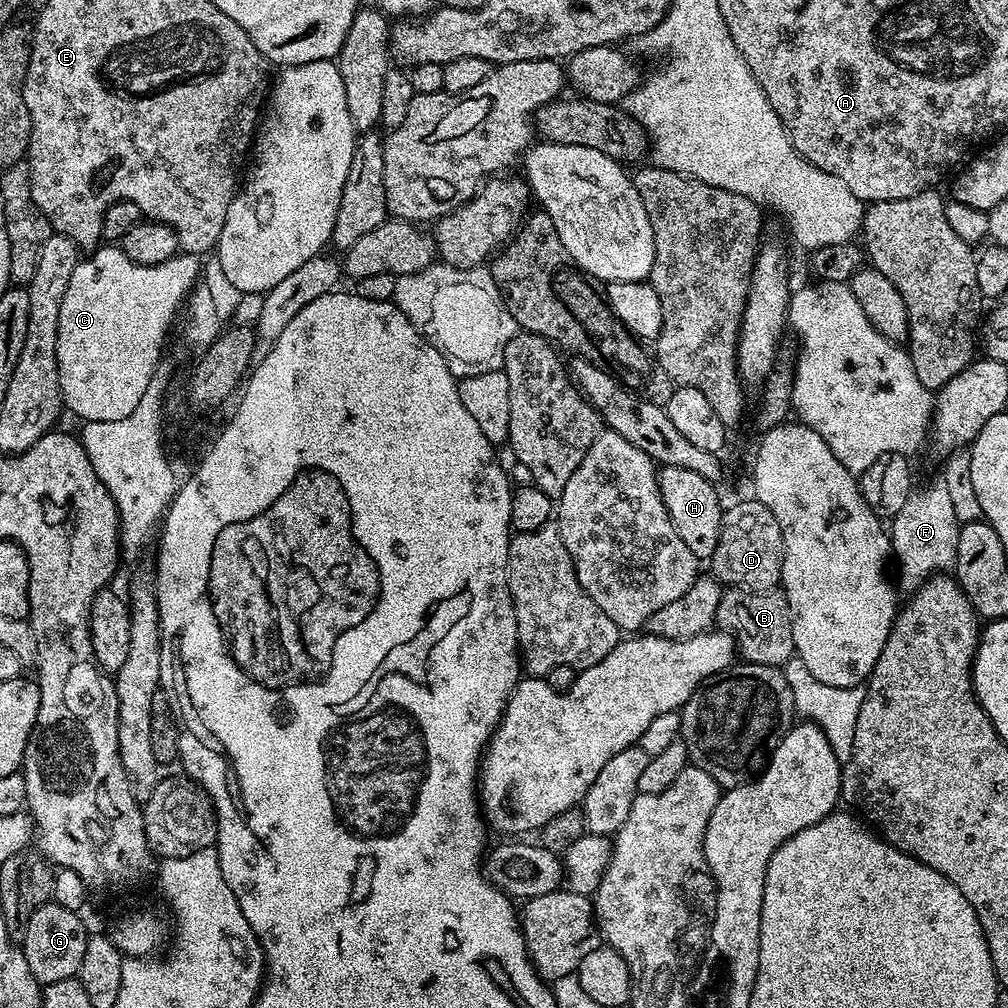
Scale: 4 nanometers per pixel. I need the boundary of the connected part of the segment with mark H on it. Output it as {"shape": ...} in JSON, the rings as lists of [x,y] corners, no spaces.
{"shape":[[[682,466],[661,467],[658,475],[662,502],[666,502],[666,510],[670,514],[670,522],[674,522],[674,530],[678,530],[678,538],[686,542],[690,554],[694,554],[697,560],[711,561],[714,546],[718,546],[718,530],[724,517],[724,508],[716,493],[717,485],[702,478],[702,474],[694,474],[694,470],[682,470]]]}

